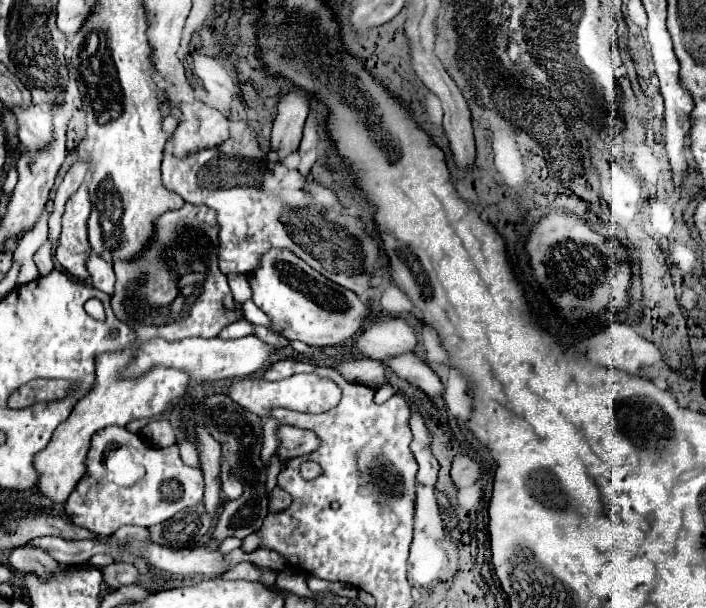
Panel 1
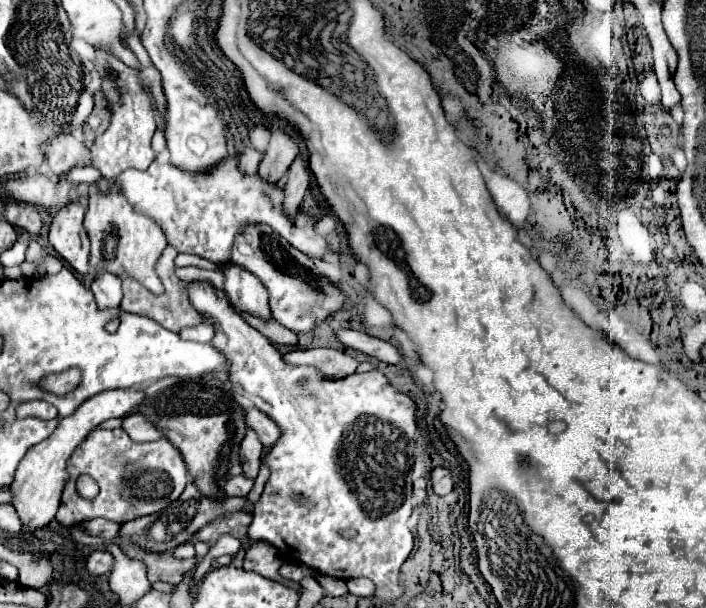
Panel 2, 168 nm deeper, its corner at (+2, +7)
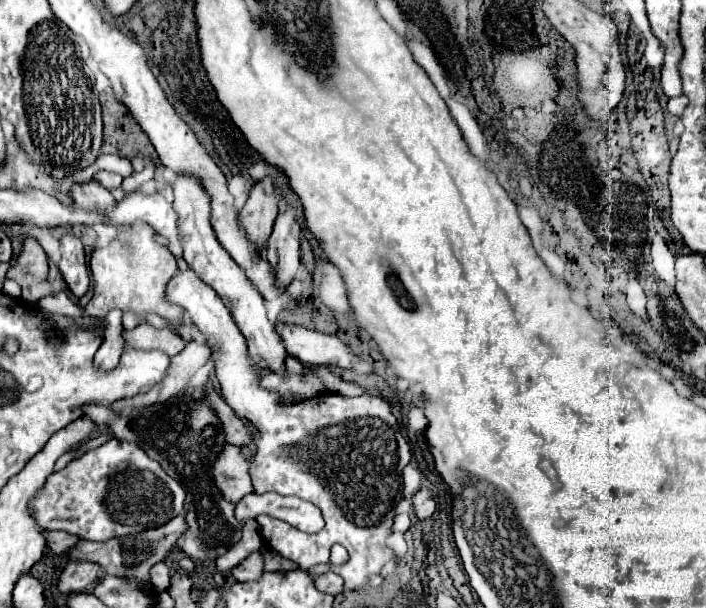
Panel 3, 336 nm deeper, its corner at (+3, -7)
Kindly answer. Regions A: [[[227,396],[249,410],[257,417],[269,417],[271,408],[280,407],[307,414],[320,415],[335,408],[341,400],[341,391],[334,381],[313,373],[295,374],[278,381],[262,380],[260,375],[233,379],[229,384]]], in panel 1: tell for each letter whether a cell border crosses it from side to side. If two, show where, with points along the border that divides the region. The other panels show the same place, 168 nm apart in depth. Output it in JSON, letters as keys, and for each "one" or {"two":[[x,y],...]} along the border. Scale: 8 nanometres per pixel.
{"A":"one"}

